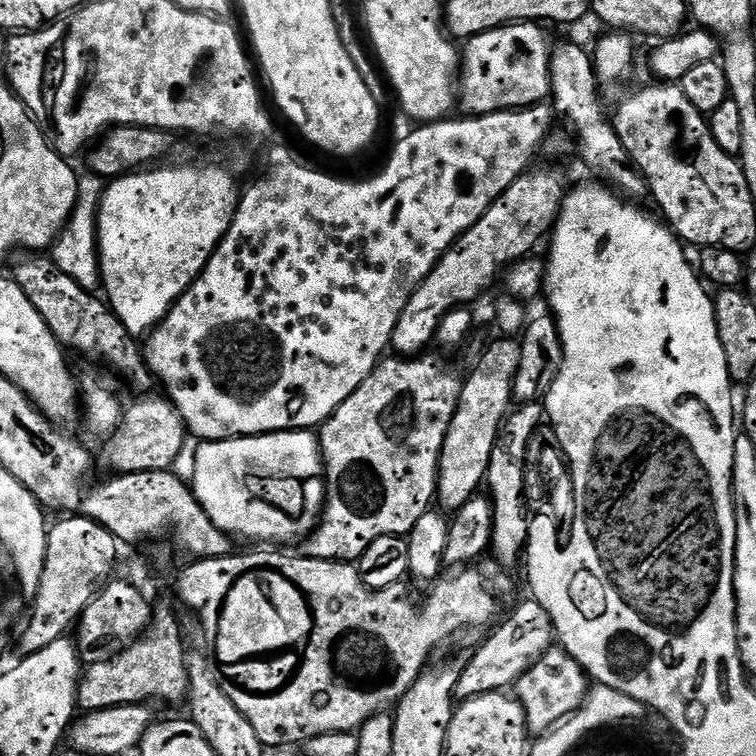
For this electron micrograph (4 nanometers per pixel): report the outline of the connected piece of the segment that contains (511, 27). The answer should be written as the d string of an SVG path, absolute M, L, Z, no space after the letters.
M517 22L504 24L501 28L491 28L480 32L477 36L467 37L465 48L462 48L462 63L458 68L458 104L465 108L468 116L485 116L495 112L511 112L513 108L530 108L534 104L543 104L549 99L552 80L548 77L548 60L552 57L553 41L548 41L548 36L543 32L541 25L536 22Z

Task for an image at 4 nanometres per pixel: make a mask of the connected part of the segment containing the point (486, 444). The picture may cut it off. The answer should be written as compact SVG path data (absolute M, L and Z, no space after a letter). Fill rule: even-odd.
M516 338L497 339L493 344L485 346L472 373L461 383L456 413L442 446L436 490L439 503L444 503L443 507L448 510L460 508L471 496L481 491L490 466L490 454L496 449L500 429L514 404L514 378L518 374L518 362L522 362L520 341Z

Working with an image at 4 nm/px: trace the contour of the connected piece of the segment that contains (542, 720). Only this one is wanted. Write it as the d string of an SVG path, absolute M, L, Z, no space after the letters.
M553 646L522 678L514 685L514 695L524 707L529 733L545 734L552 731L561 722L568 720L573 713L579 711L588 697L590 677L576 659L566 649Z

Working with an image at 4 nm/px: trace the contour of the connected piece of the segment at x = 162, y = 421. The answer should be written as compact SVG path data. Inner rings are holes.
M144 394L137 404L128 404L120 426L105 439L98 464L114 474L125 472L167 472L172 463L184 452L186 429L184 419L178 414L171 400L163 395Z

